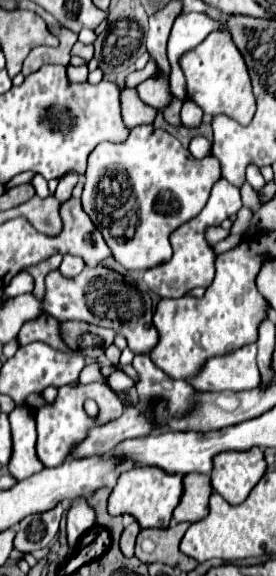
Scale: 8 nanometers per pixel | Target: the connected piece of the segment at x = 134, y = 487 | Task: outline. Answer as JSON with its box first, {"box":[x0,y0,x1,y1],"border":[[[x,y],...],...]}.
{"box":[108,467,180,529],"border":[[[132,467],[122,471],[118,483],[114,485],[108,497],[108,513],[110,515],[132,515],[142,529],[148,527],[168,527],[172,519],[172,511],[176,503],[180,503],[180,475],[166,475],[158,467]]]}

